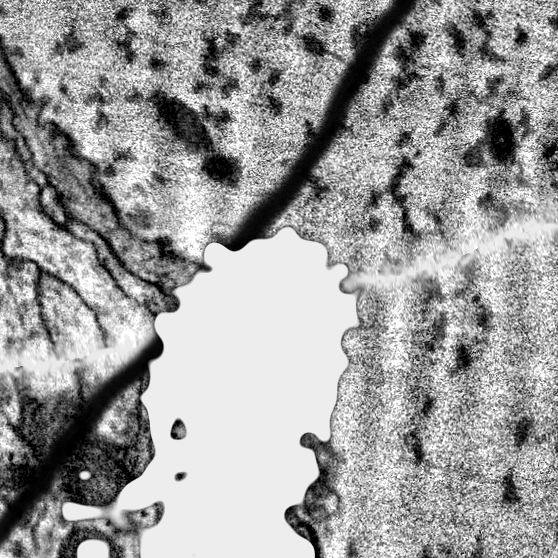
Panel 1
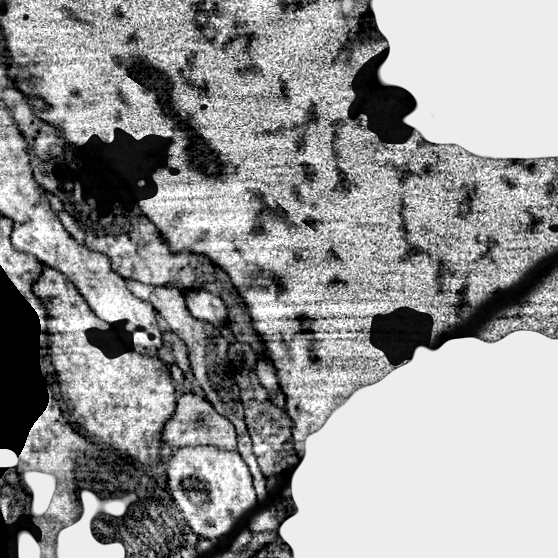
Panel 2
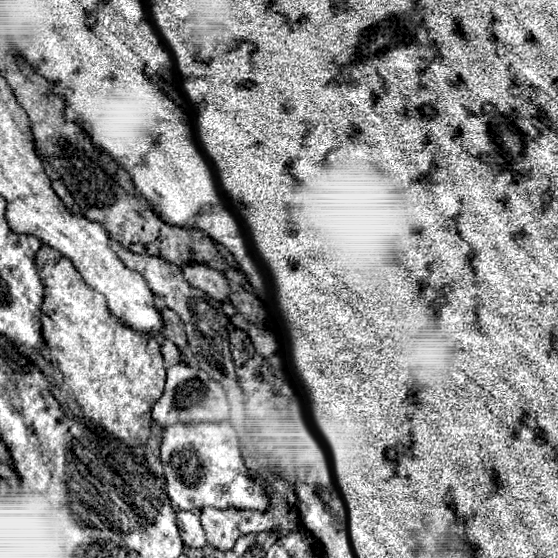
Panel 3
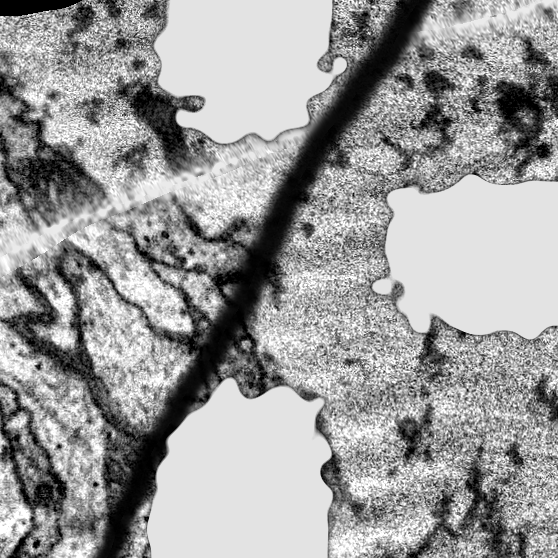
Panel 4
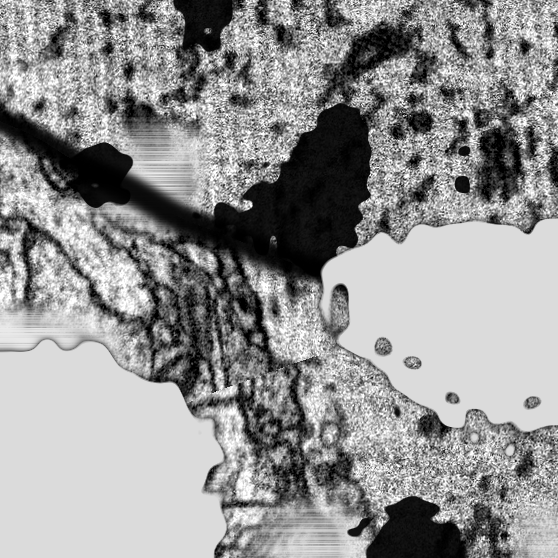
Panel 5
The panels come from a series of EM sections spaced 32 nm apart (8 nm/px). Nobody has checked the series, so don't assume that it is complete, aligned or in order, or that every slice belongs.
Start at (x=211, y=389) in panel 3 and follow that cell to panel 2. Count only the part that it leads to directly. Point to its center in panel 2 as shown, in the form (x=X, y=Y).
(x=196, y=421)

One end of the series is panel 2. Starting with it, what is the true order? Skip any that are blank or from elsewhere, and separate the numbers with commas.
2, 4, 3, 5, 1

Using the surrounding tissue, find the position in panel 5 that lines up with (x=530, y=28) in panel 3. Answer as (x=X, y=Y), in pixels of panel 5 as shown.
(x=524, y=35)

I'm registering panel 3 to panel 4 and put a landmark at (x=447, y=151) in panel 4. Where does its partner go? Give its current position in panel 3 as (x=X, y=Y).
(x=434, y=178)

